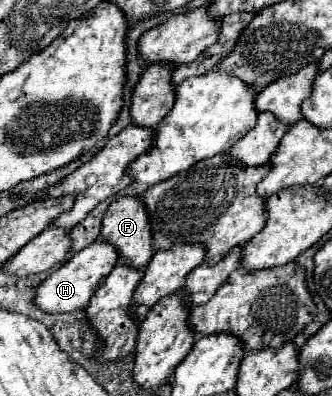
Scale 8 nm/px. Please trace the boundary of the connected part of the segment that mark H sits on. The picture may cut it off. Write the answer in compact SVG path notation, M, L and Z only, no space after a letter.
M98 240L78 254L74 254L68 262L64 262L58 270L54 270L36 290L34 304L46 312L46 314L64 314L64 312L76 312L84 310L88 306L88 298L100 288L104 278L112 272L112 268L118 262L118 252L114 246L106 246L106 242Z

